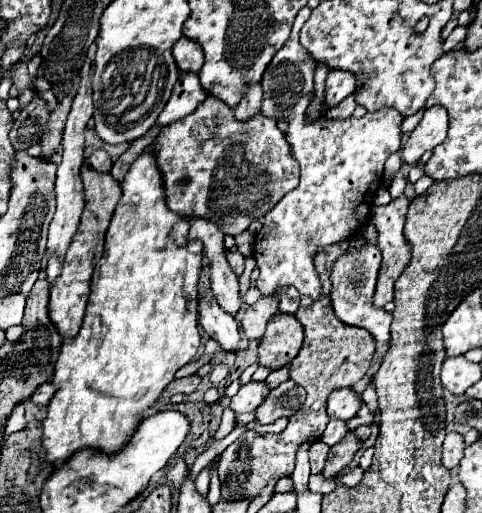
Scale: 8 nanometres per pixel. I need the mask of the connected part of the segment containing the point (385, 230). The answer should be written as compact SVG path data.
M405 195L393 199L389 205L381 205L381 207L373 207L371 215L369 215L369 223L373 223L379 231L379 249L383 253L383 261L381 261L381 269L379 269L379 279L377 279L377 289L375 289L375 305L383 307L387 301L393 299L393 285L399 279L401 271L407 267L409 259L411 259L411 247L403 235L403 225L405 225L405 215L407 215L407 207L409 207L409 199Z

